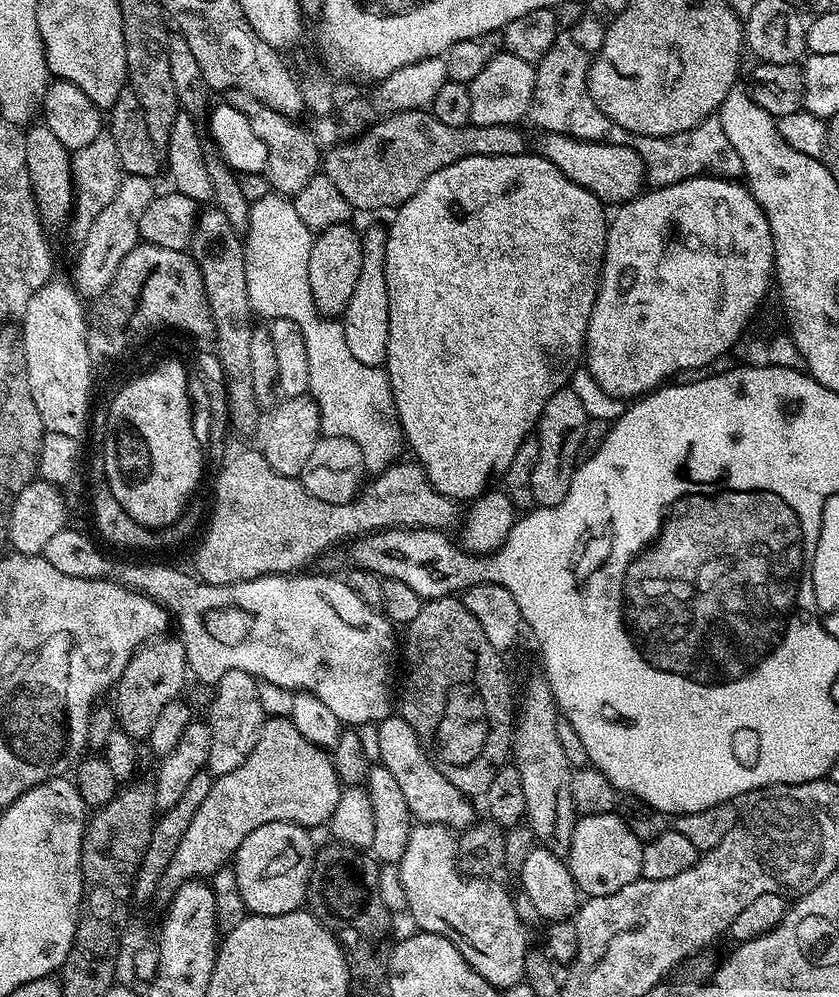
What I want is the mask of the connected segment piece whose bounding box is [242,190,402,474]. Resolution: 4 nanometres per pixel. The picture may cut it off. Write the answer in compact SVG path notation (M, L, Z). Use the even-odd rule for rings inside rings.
M269 190L262 198L251 201L251 205L246 235L242 240L246 294L250 306L257 317L268 316L272 320L286 318L294 322L298 330L302 330L302 339L306 342L306 363L310 366L308 390L320 411L321 433L325 436L350 438L350 442L354 442L358 450L362 450L365 469L369 473L379 474L399 457L396 455L400 452L400 444L402 448L402 433L392 403L392 387L387 371L383 367L371 368L366 366L366 362L358 362L358 358L350 354L350 346L346 346L343 323L339 319L323 316L314 306L308 273L314 232L306 226L306 222L302 222L302 218L298 218L295 203L287 195Z

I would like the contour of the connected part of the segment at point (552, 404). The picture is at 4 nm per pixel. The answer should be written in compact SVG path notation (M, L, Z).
M570 386L559 388L554 394L554 398L550 398L550 402L546 402L538 425L540 437L538 462L534 462L534 474L530 478L532 499L539 507L558 506L558 502L562 502L562 498L566 498L566 494L570 490L572 475L578 467L582 438L586 434L589 419L586 410L583 409L581 399Z

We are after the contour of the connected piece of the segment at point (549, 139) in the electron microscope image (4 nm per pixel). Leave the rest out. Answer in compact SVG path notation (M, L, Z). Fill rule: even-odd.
M540 132L537 135L535 155L554 162L558 170L570 182L590 190L605 206L619 206L641 195L646 184L642 158L628 142L609 142L606 140L579 140L566 134ZM641 187L641 188L640 188Z

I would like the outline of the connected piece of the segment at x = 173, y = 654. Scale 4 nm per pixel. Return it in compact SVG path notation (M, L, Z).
M165 634L140 645L140 649L130 658L126 670L122 670L120 680L114 685L114 711L119 731L125 732L130 739L137 742L147 741L150 730L154 730L158 713L181 695L184 676L188 675L183 639L176 637L175 640L172 634Z

